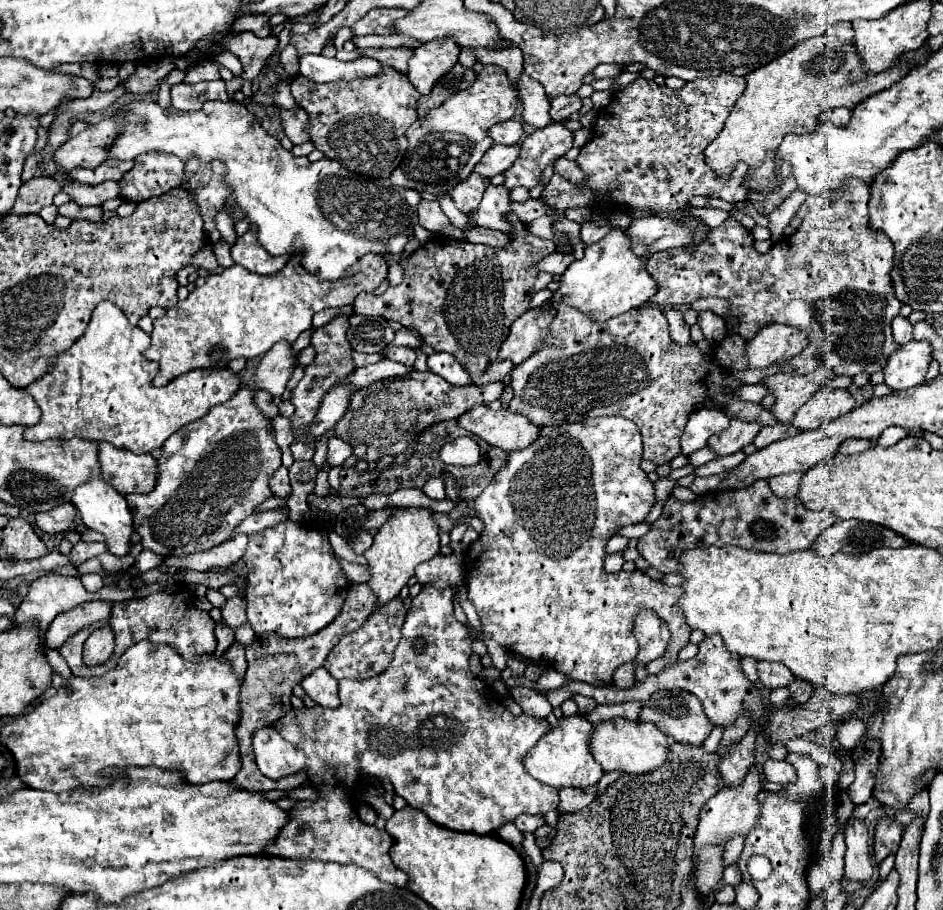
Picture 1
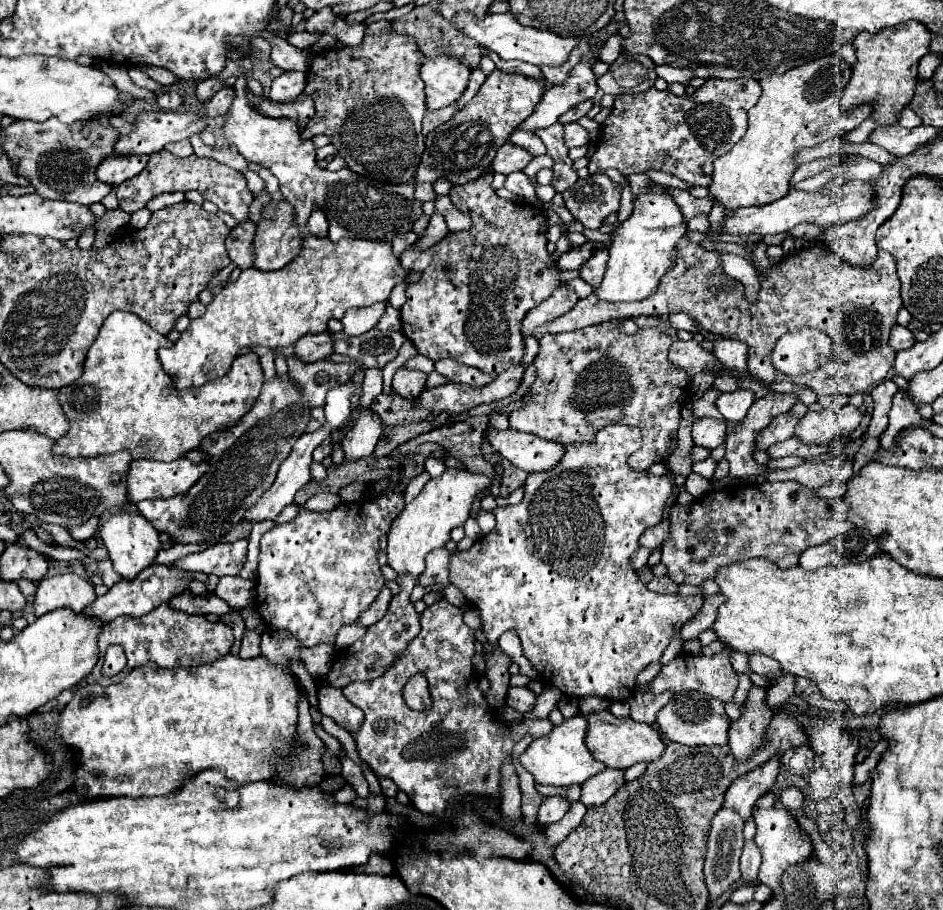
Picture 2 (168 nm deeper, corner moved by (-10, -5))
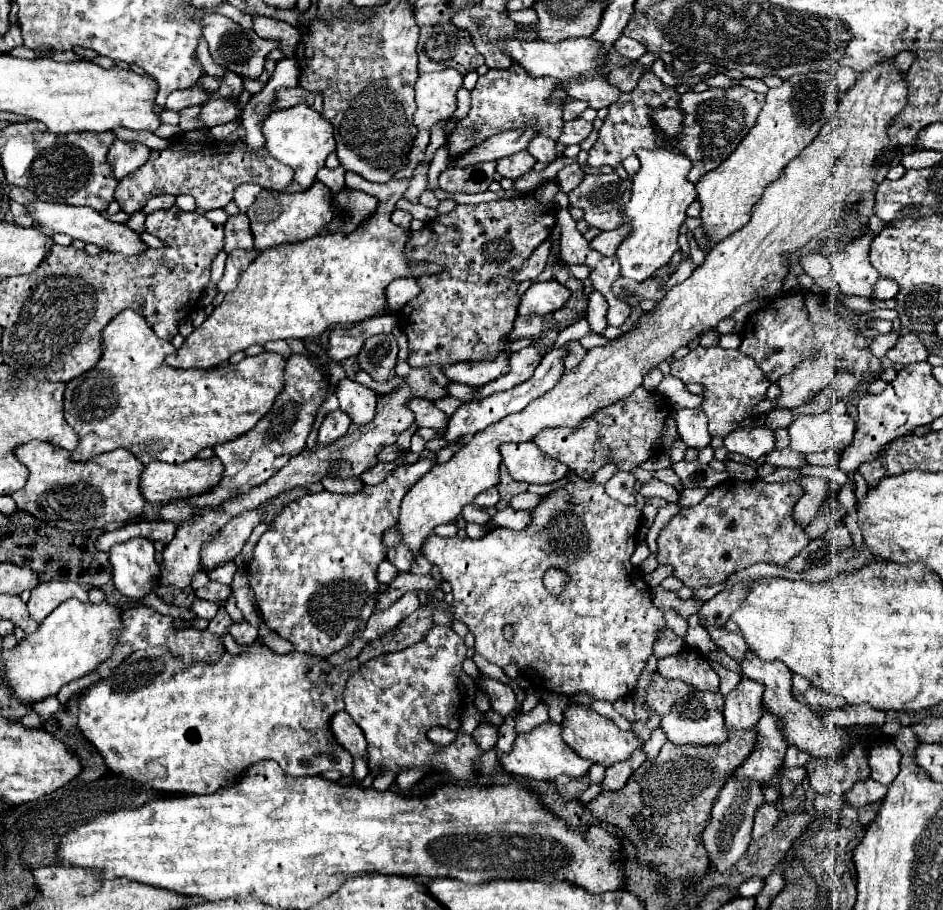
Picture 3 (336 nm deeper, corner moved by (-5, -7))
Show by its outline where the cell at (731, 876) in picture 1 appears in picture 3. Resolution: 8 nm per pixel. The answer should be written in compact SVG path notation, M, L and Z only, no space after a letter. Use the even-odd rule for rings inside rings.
M766 803L758 809L756 813L756 819L754 819L754 831L752 831L752 841L760 839L762 835L766 835L768 831L772 831L772 827L776 825L780 813L776 809L774 803Z

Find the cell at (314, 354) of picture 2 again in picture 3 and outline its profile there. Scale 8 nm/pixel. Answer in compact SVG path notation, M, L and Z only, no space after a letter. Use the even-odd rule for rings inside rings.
M382 315L382 317L372 317L360 323L354 323L350 329L334 329L330 333L330 349L326 353L334 361L342 361L352 355L358 355L358 351L362 349L362 343L368 337L392 333L394 325L396 325L396 319L392 315Z

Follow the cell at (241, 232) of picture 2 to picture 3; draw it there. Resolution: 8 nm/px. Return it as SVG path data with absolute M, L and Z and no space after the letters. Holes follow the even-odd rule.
M238 213L228 217L224 225L226 233L226 245L224 251L230 253L232 249L252 249L254 247L254 235L250 235L250 221L246 219L246 213Z

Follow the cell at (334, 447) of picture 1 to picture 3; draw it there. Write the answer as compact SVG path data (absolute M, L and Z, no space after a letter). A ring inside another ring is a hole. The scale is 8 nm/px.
M342 379L336 385L336 397L340 401L340 409L346 411L356 425L364 425L374 419L378 395L372 389L352 379Z

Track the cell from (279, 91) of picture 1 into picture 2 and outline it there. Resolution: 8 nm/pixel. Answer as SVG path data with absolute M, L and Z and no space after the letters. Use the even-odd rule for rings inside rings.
M285 71L271 83L269 99L275 103L291 103L305 89L305 73L301 71Z

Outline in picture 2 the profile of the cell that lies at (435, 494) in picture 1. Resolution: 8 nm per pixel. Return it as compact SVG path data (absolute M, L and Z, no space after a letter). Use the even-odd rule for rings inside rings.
M429 457L425 461L425 470L430 474L431 478L439 477L445 471L446 466L442 460Z

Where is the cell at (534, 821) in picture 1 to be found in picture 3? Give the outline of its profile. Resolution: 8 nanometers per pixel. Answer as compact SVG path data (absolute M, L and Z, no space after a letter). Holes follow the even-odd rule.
M562 775L554 781L554 785L560 789L560 795L564 799L574 799L574 797L578 799L588 789L590 779L588 779L588 775L584 775L582 779L568 779L566 775Z

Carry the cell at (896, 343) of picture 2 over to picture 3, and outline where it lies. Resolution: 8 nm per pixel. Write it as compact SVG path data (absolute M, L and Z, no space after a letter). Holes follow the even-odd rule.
M892 331L892 333L886 333L886 335L876 335L876 337L872 337L872 341L870 341L870 351L872 351L878 359L884 359L884 357L886 357L886 351L896 345L896 339L898 339L898 335L896 335L894 331Z

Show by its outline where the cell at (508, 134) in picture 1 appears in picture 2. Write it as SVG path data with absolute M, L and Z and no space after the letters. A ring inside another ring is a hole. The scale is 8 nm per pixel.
M515 129L511 133L511 137L509 137L509 143L527 149L533 155L545 155L545 145L543 145L543 141L535 133L527 133L523 129Z

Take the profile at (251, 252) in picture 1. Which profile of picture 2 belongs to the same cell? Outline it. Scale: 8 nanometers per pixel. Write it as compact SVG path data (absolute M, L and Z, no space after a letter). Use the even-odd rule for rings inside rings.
M269 201L265 207L263 207L263 215L261 215L261 221L257 225L257 233L253 237L253 249L255 249L255 267L259 271L277 271L277 269L283 269L287 263L291 263L299 253L301 253L301 245L303 245L303 239L309 237L309 235L315 235L315 237L327 237L327 219L325 215L315 209L307 221L307 225L303 229L297 229L293 223L293 207L285 201Z

